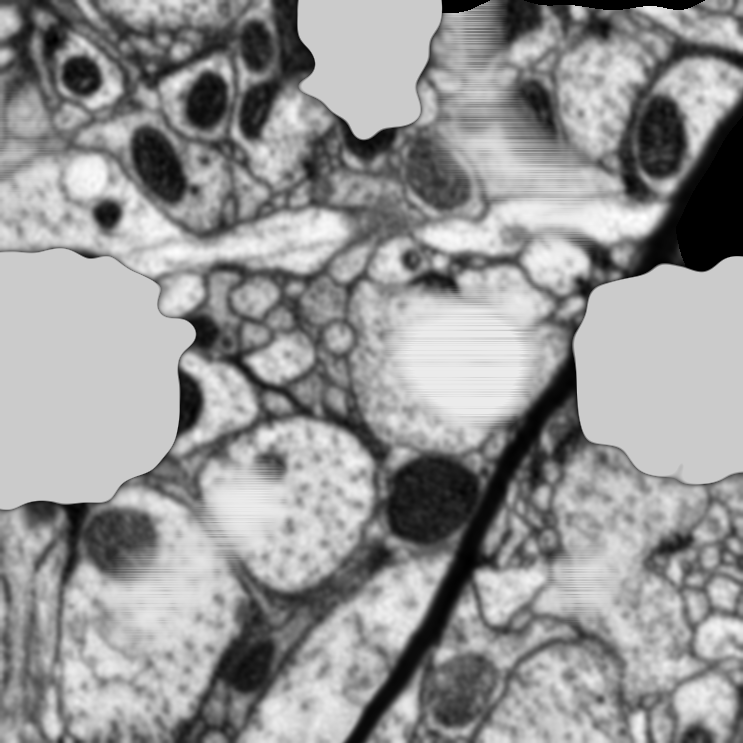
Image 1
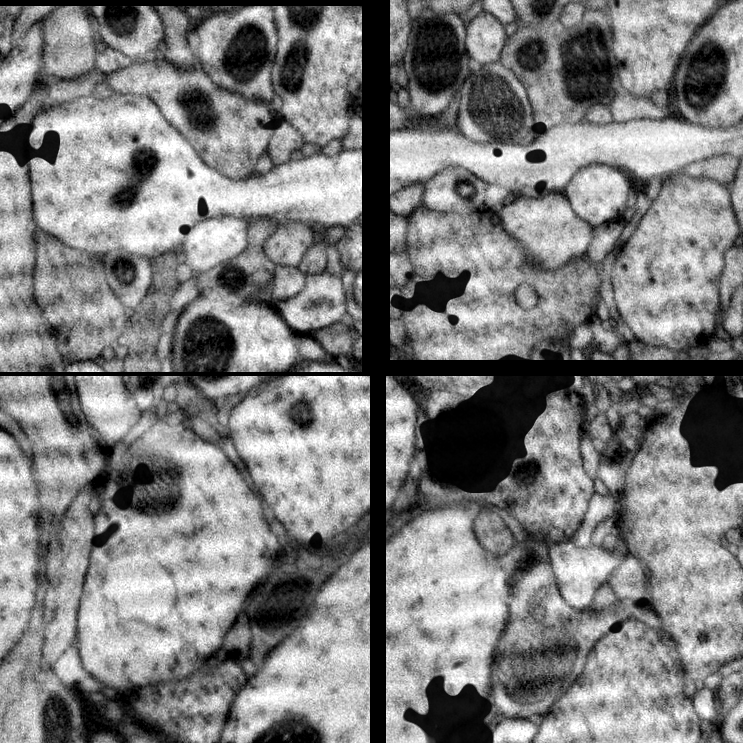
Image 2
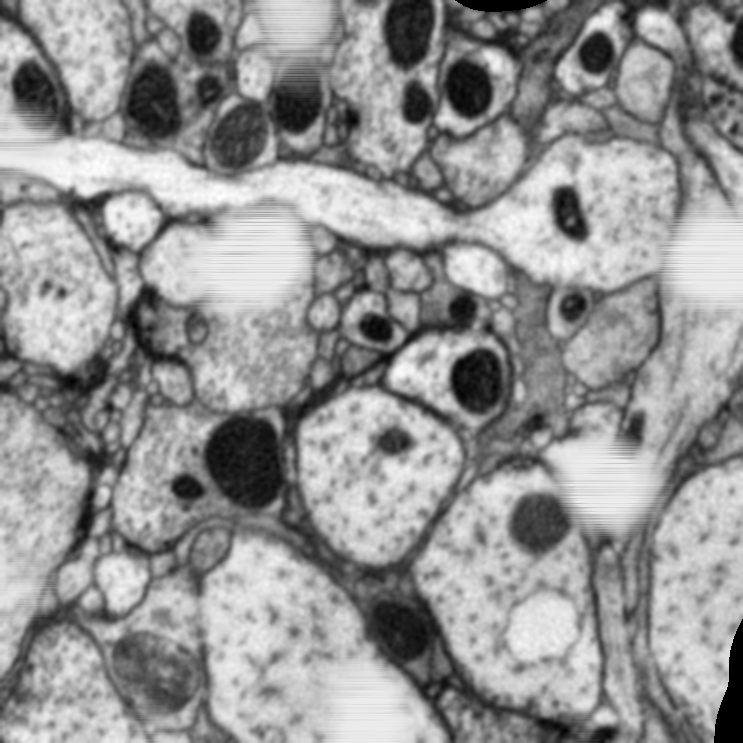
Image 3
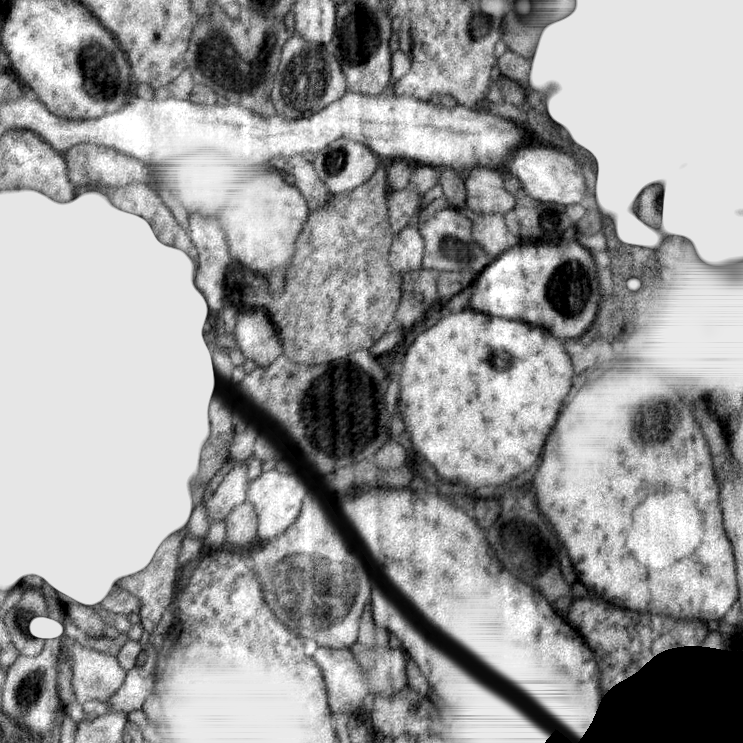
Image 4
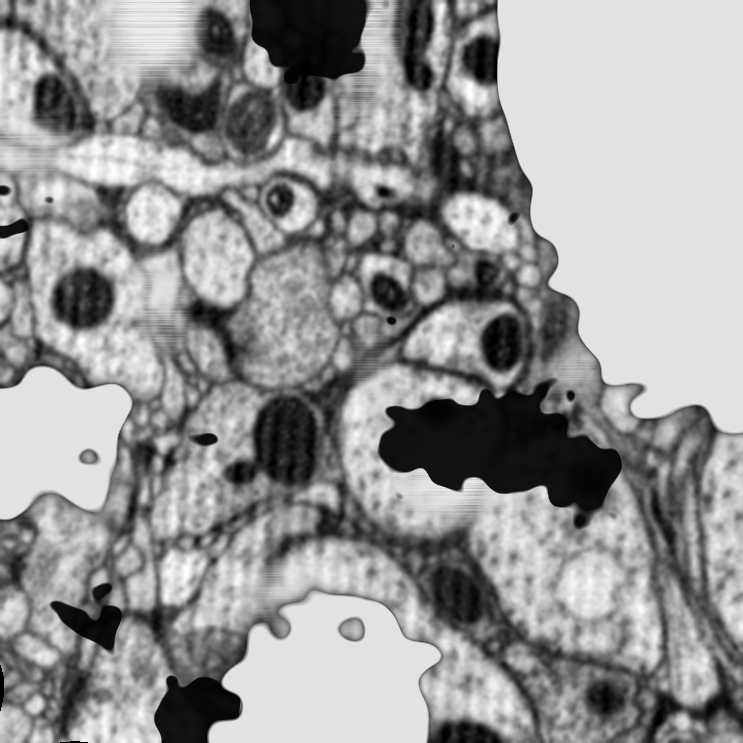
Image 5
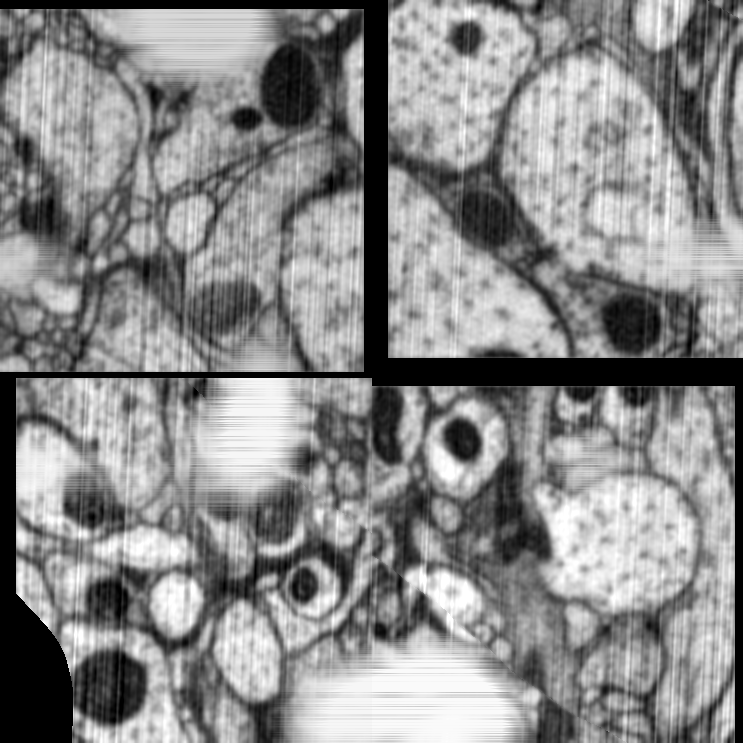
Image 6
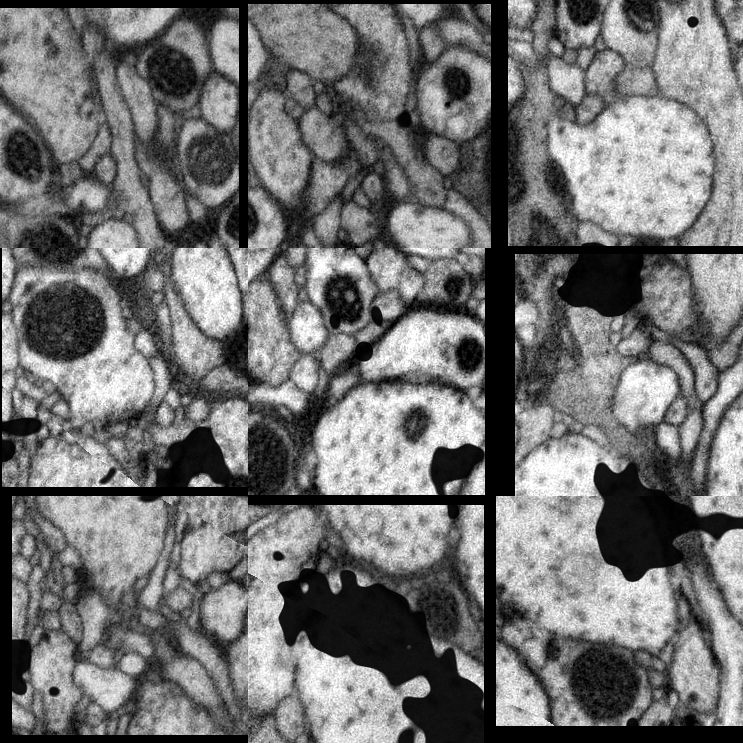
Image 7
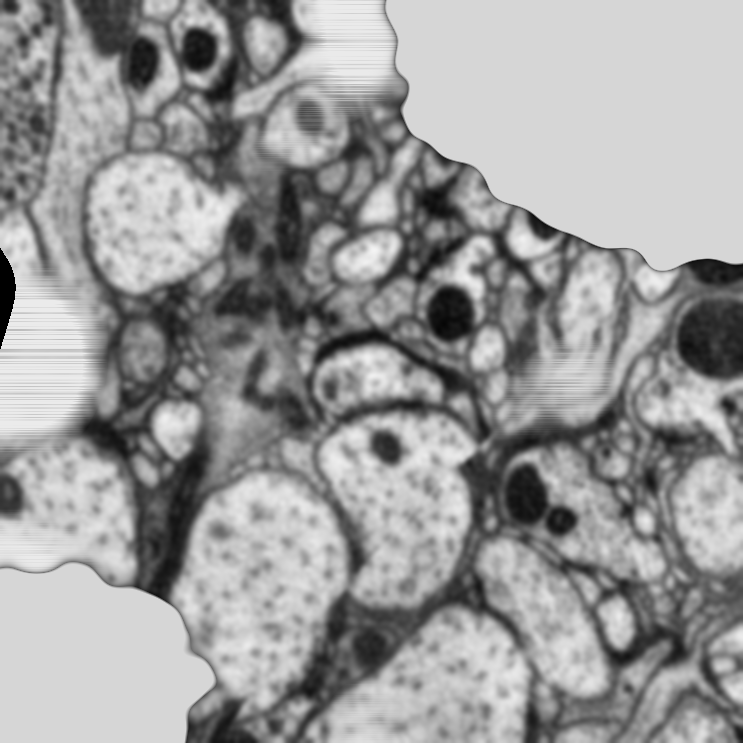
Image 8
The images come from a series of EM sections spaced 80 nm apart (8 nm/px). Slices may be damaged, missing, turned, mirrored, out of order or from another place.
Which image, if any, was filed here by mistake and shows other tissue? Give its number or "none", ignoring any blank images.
none

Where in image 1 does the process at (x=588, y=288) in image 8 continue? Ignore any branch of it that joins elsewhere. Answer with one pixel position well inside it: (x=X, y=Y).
(x=502, y=286)

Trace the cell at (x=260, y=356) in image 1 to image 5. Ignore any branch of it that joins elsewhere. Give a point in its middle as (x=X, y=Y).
(x=386, y=280)

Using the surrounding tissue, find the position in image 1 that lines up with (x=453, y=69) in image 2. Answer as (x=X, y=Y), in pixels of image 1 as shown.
(x=392, y=135)

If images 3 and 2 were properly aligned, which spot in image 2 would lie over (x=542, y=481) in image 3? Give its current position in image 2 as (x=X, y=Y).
(x=152, y=443)

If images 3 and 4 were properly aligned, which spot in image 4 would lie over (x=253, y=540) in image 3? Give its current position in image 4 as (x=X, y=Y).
(x=360, y=488)

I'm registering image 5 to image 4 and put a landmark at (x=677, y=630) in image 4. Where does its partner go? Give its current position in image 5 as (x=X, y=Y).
(x=605, y=685)

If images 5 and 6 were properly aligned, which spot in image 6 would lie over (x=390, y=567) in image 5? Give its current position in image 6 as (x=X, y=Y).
(x=420, y=192)

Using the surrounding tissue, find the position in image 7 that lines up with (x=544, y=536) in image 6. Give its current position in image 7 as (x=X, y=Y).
(x=557, y=163)

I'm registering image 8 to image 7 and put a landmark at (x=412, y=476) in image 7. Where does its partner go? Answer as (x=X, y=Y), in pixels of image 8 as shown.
(x=396, y=501)

